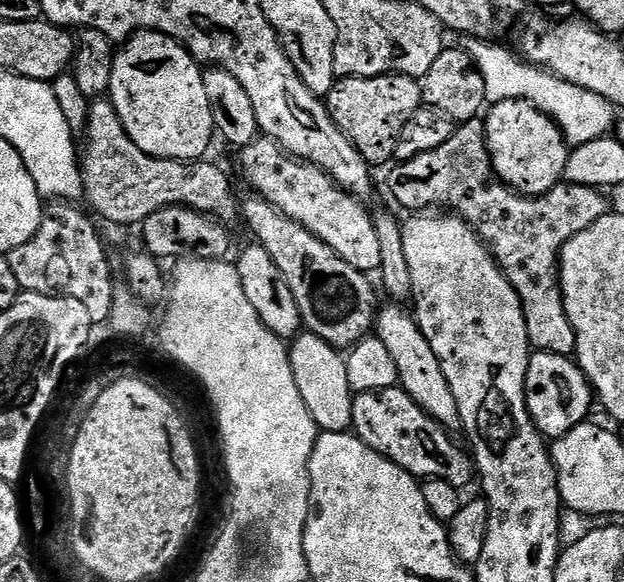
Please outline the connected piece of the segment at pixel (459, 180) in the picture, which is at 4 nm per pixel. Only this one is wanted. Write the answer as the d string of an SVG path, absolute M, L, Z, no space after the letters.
M481 117L461 123L455 129L452 140L440 144L440 148L432 148L432 152L424 152L424 156L416 156L408 162L398 162L395 167L390 174L391 196L404 209L410 210L406 212L426 212L431 208L441 208L463 218L489 246L496 264L502 269L512 288L516 288L524 308L531 347L544 354L571 357L576 351L576 332L572 328L572 320L568 320L568 312L564 312L558 261L562 249L568 244L568 240L572 240L572 236L576 236L576 232L592 228L592 224L596 224L596 220L600 220L608 212L607 195L597 186L581 186L568 181L553 186L546 194L527 196L516 193L505 186L494 172L486 143L486 123Z

